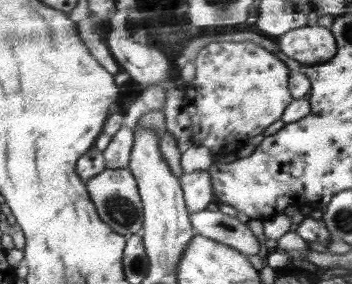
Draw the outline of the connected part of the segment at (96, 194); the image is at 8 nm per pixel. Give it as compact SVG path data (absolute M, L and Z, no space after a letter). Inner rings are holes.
M106 167L103 172L90 178L86 186L91 186L90 198L95 198L94 206L99 206L99 214L103 214L103 222L111 222L115 230L127 240L143 226L143 207L138 191L138 184L129 168L115 170Z

